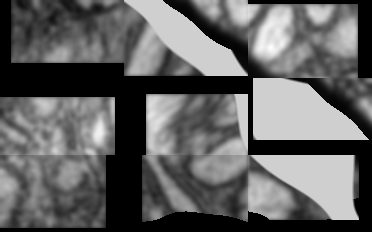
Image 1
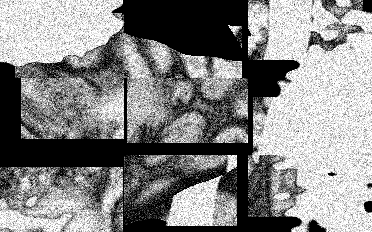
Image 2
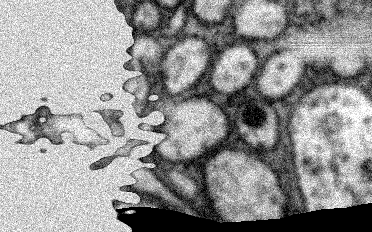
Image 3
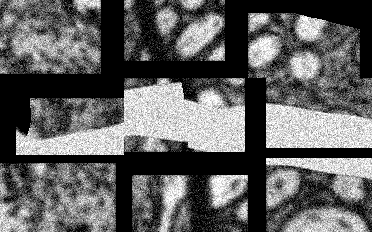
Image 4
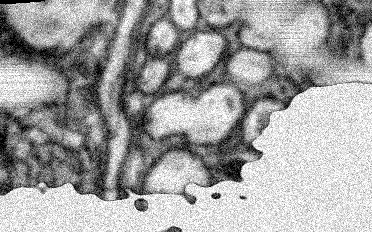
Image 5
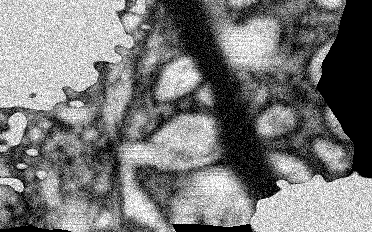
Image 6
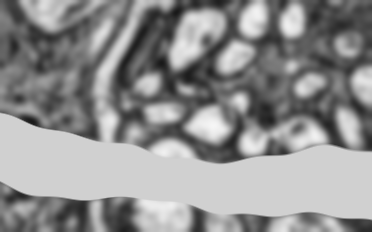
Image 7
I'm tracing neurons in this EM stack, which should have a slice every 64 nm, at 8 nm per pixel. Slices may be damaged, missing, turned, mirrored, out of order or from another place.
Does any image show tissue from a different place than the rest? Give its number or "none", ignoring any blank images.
none

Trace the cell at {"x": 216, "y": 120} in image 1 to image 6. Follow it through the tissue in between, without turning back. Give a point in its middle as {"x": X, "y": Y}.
{"x": 177, "y": 80}

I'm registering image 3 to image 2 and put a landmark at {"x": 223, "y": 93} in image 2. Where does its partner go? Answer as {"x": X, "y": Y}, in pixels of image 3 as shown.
{"x": 218, "y": 10}

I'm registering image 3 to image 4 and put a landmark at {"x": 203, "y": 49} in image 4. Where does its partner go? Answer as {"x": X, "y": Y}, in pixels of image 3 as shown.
{"x": 230, "y": 16}

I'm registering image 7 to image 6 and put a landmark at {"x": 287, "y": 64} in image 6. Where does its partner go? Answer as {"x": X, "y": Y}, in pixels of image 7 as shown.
{"x": 313, "y": 43}

